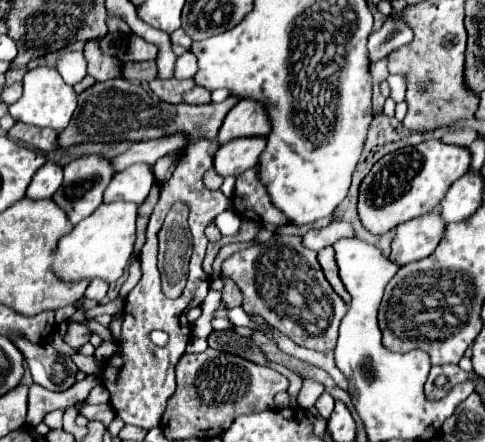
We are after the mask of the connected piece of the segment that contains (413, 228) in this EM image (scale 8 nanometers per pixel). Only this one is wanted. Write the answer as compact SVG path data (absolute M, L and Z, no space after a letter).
M439 211L427 213L425 217L417 217L395 227L395 237L391 243L391 261L399 267L407 263L425 259L435 251L445 231L445 223Z

